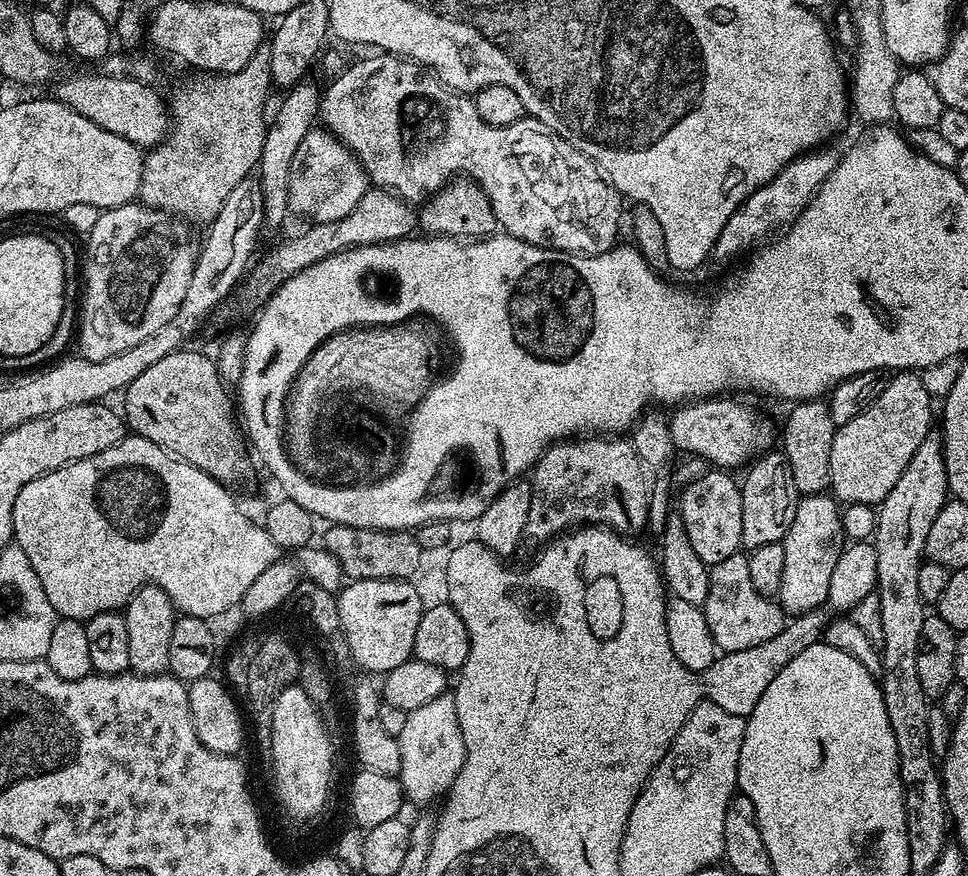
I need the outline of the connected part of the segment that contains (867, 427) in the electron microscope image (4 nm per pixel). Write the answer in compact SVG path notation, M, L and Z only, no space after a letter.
M900 370L889 379L886 390L878 394L878 398L862 414L858 414L850 422L839 425L834 434L834 446L830 446L830 492L837 501L849 504L867 504L878 506L894 490L894 482L902 478L902 470L906 470L910 458L914 458L914 450L922 446L922 438L933 431L932 404L934 397L926 394L926 386L922 386L919 375L912 370Z

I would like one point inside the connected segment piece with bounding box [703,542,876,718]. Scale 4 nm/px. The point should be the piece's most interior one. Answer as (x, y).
(735, 681)

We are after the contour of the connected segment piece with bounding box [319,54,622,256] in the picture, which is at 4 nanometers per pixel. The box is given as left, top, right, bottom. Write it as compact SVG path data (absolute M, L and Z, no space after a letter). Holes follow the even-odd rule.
M391 54L368 55L372 56L358 61L357 64L349 63L340 75L331 77L329 84L332 85L329 88L325 87L323 89L320 98L319 119L321 121L324 120L324 123L322 123L323 127L336 136L360 160L365 174L373 185L377 184L377 182L396 182L396 186L400 190L400 199L416 206L436 192L439 192L453 178L463 174L467 179L474 181L480 187L486 194L486 198L490 198L490 206L496 215L496 223L509 236L525 240L531 244L537 244L543 248L553 248L563 252L578 252L585 256L597 256L599 252L606 252L617 243L616 235L620 232L620 203L622 203L622 197L604 179L604 173L597 168L596 163L589 156L582 154L575 146L567 144L559 134L549 132L537 120L531 118L525 118L514 122L510 126L502 126L501 128L495 128L486 122L482 122L482 118L478 118L475 99L469 98L467 95L461 94L447 86L441 86L438 83L437 77L431 71L425 70L421 65L417 64L415 60ZM400 150L420 152L418 164L414 164L412 160L406 160Z

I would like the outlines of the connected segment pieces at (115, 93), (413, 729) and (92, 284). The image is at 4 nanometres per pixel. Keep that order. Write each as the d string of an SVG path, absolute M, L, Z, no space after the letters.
M94 72L62 81L54 96L102 129L126 138L137 147L153 148L170 130L170 112L165 99L163 102L152 86L147 81L135 80L129 76L106 76Z
M444 692L434 698L434 702L426 702L426 706L418 706L418 710L409 712L406 727L398 739L402 754L398 779L405 801L409 805L428 804L435 796L443 797L454 778L458 778L466 758L464 735L458 726L458 710L452 692Z
M140 202L101 211L94 230L86 234L88 256L86 252L82 260L82 307L78 325L81 357L90 362L114 358L114 354L122 354L122 350L130 350L138 346L138 342L150 338L150 334L162 330L166 322L178 314L178 306L182 306L182 298L186 298L190 274L194 274L200 253L201 241L191 230L183 219L173 219L169 213L146 208Z

